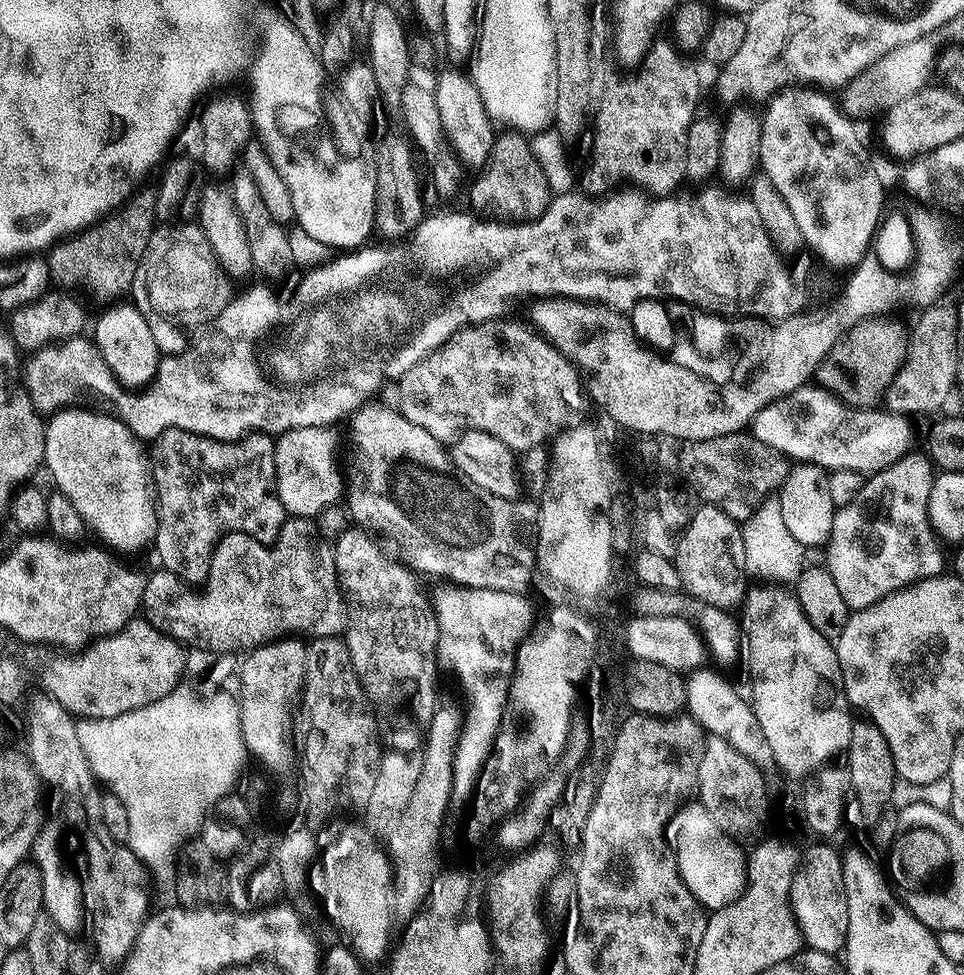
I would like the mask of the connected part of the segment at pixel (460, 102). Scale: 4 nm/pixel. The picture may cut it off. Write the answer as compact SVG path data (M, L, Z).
M441 71L436 77L436 101L438 115L442 117L442 130L448 147L452 148L460 159L461 164L468 170L479 170L488 163L490 150L494 146L497 133L492 132L494 121L489 116L482 102L482 94L478 94L476 84L471 75L460 72Z

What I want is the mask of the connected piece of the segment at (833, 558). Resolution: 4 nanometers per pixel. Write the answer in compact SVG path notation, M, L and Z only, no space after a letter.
M905 451L900 460L882 469L874 481L876 492L865 491L855 502L837 511L832 537L826 545L827 571L838 586L839 603L844 603L848 610L870 608L901 588L945 571L945 545L928 517L934 481L932 461L923 451Z

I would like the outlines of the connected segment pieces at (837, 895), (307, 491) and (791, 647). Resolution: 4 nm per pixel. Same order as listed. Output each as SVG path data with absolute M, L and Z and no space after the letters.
M828 842L812 844L802 852L802 867L792 880L792 908L803 943L811 951L836 954L848 937L848 911L844 893L844 861Z
M331 427L299 428L275 441L276 489L285 513L292 518L317 518L332 508L344 492L344 480L336 465L336 436Z
M756 586L749 587L748 595L744 598L742 611L744 611L744 620L742 616L742 640L746 645L746 660L748 656L748 676L752 679L752 696L750 695L750 703L754 714L758 718L758 726L762 726L762 734L766 734L766 742L770 742L770 750L774 750L774 758L776 765L780 767L781 773L785 777L788 776L802 776L801 778L808 778L817 770L822 769L832 760L836 755L843 753L848 747L850 738L852 737L852 726L854 723L854 709L848 703L846 698L846 690L844 689L844 682L846 679L846 668L842 663L842 656L832 649L832 644L819 632L818 629L812 625L812 620L807 616L805 605L801 604L796 599L791 591L788 592L787 587L784 586L760 586L764 588L756 588Z

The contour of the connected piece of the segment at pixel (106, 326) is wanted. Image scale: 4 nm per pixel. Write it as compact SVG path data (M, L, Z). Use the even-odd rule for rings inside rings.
M116 302L96 320L96 349L106 358L106 366L119 378L125 388L139 390L156 377L162 353L156 345L157 333L146 322L139 307L132 302ZM128 303L128 304L124 304Z

